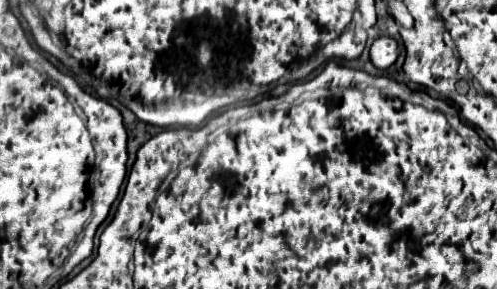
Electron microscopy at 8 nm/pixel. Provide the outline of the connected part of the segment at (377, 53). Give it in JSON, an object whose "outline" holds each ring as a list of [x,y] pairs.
{"outline":[[[379,37],[371,45],[371,63],[377,69],[387,69],[391,67],[399,57],[399,45],[393,37]]]}

